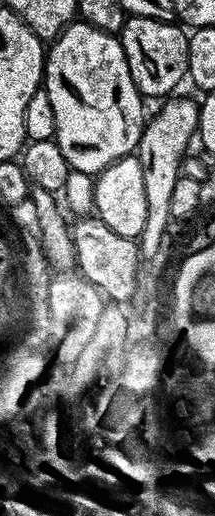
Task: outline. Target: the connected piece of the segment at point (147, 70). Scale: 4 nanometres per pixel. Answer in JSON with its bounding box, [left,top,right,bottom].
[119,16,189,99]

